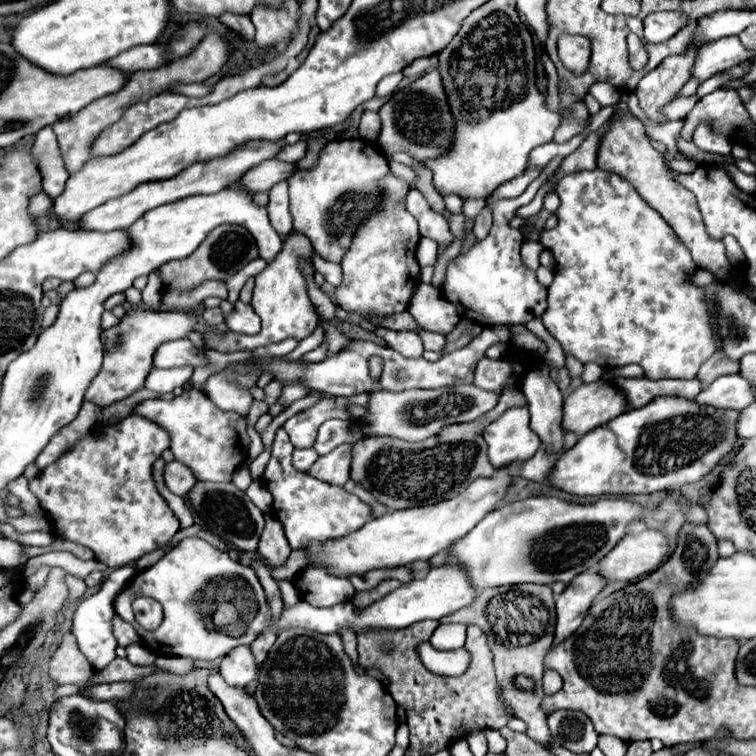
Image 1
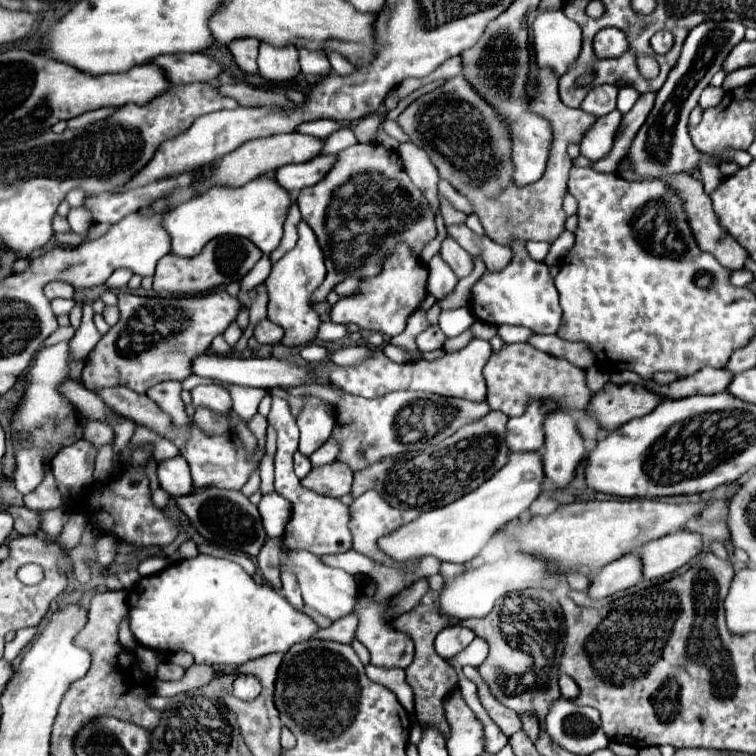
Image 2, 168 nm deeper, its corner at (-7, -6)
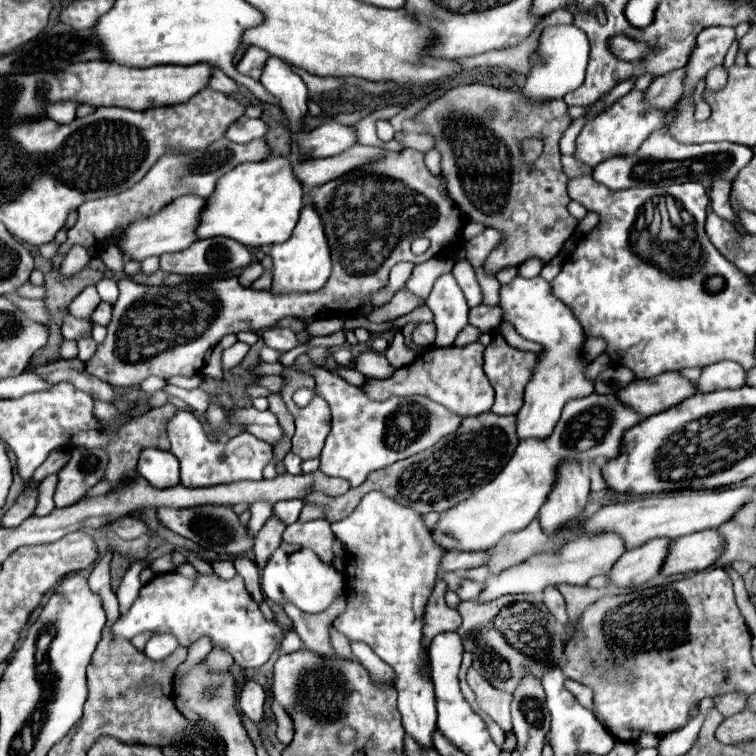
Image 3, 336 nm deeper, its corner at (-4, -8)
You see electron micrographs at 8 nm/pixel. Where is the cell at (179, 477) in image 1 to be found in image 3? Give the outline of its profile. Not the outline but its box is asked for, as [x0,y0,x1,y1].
[137,448,179,488]

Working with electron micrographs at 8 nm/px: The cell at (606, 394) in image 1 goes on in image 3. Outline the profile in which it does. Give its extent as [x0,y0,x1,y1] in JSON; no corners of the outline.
[617,372,697,418]

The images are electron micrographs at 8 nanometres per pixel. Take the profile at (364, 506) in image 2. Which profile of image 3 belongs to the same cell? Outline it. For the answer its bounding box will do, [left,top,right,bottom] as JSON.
[331,492,447,746]

